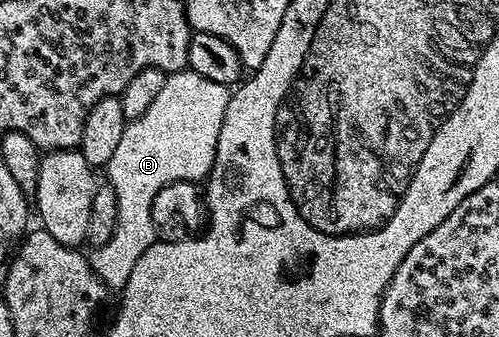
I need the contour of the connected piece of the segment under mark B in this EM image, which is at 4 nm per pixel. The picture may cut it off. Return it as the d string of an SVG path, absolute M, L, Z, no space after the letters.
M188 68L178 70L166 77L163 89L147 112L126 121L123 136L107 167L107 182L115 188L119 220L115 220L113 238L107 244L92 247L87 254L89 267L110 291L124 290L139 256L158 241L157 229L151 220L155 192L172 182L197 184L208 179L230 93L230 87L215 84L215 80L199 76L199 72Z

